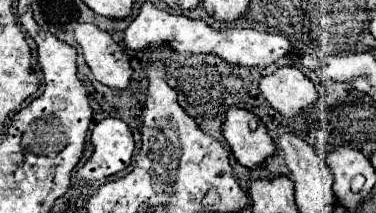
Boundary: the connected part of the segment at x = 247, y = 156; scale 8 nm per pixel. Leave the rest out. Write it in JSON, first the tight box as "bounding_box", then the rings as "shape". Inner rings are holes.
{"bounding_box":[222,107,274,167],"shape":[[[230,107],[224,115],[222,133],[236,161],[246,167],[256,167],[274,153],[274,143],[262,123],[258,123],[256,129],[250,129],[250,119],[254,119],[250,111]]]}

